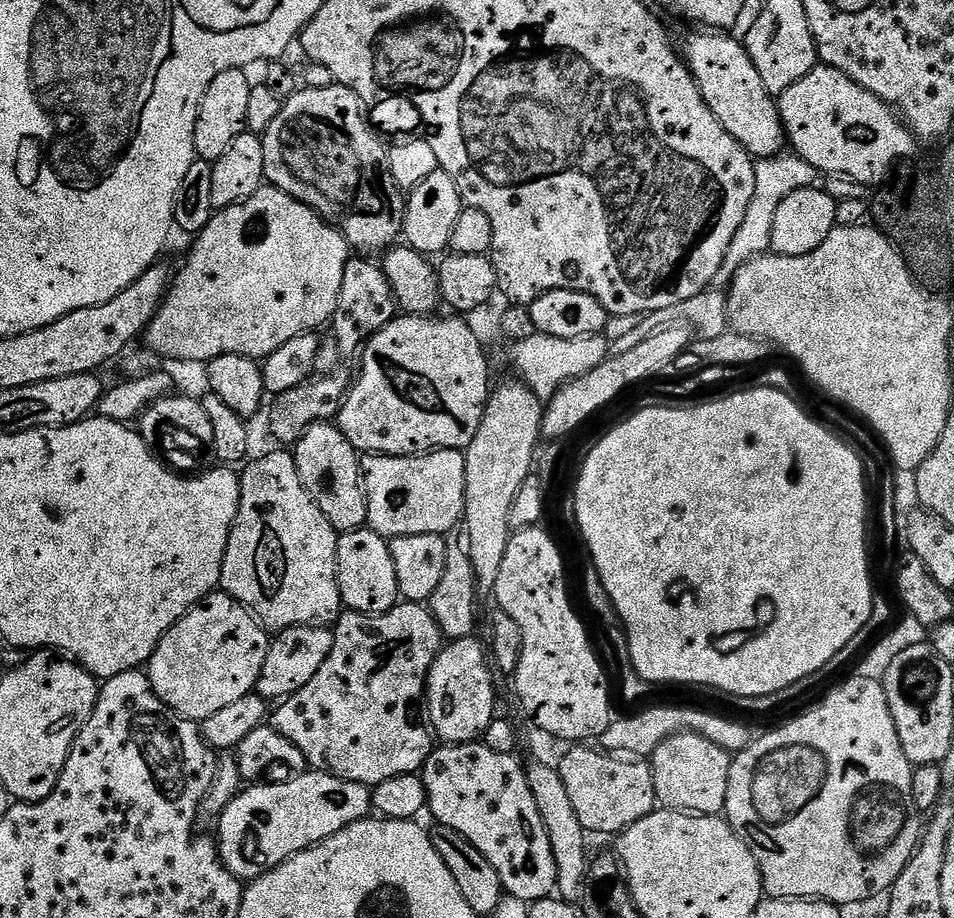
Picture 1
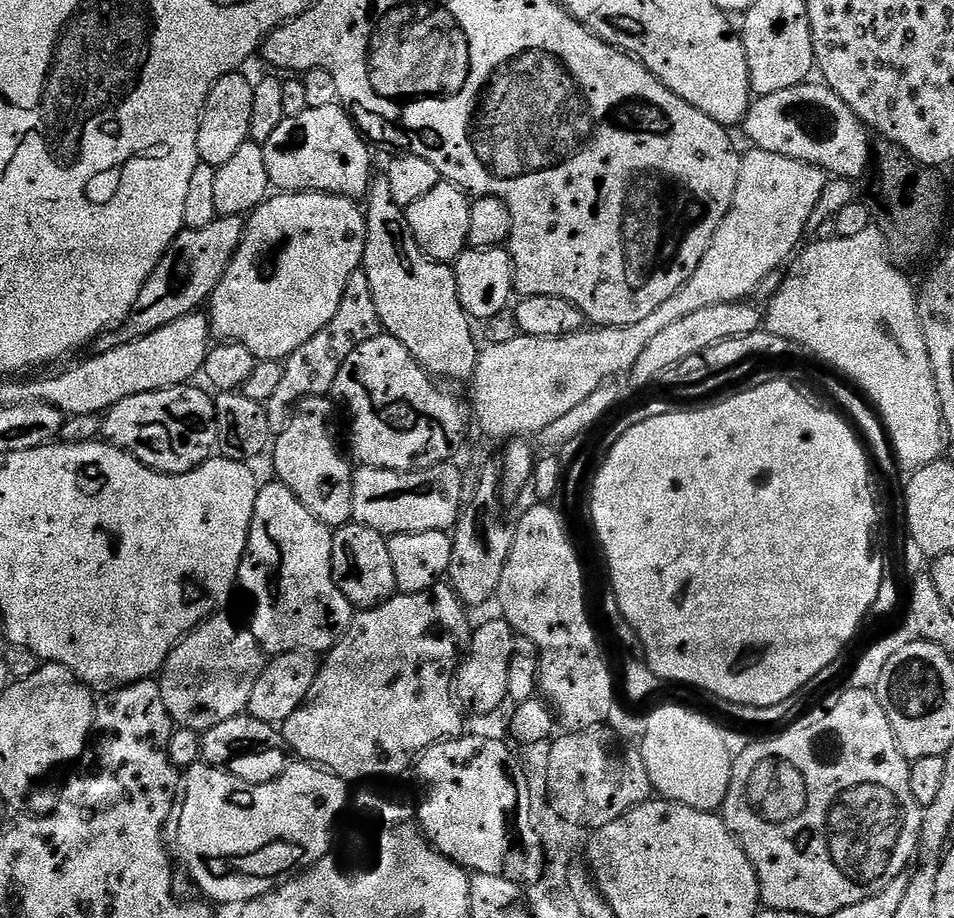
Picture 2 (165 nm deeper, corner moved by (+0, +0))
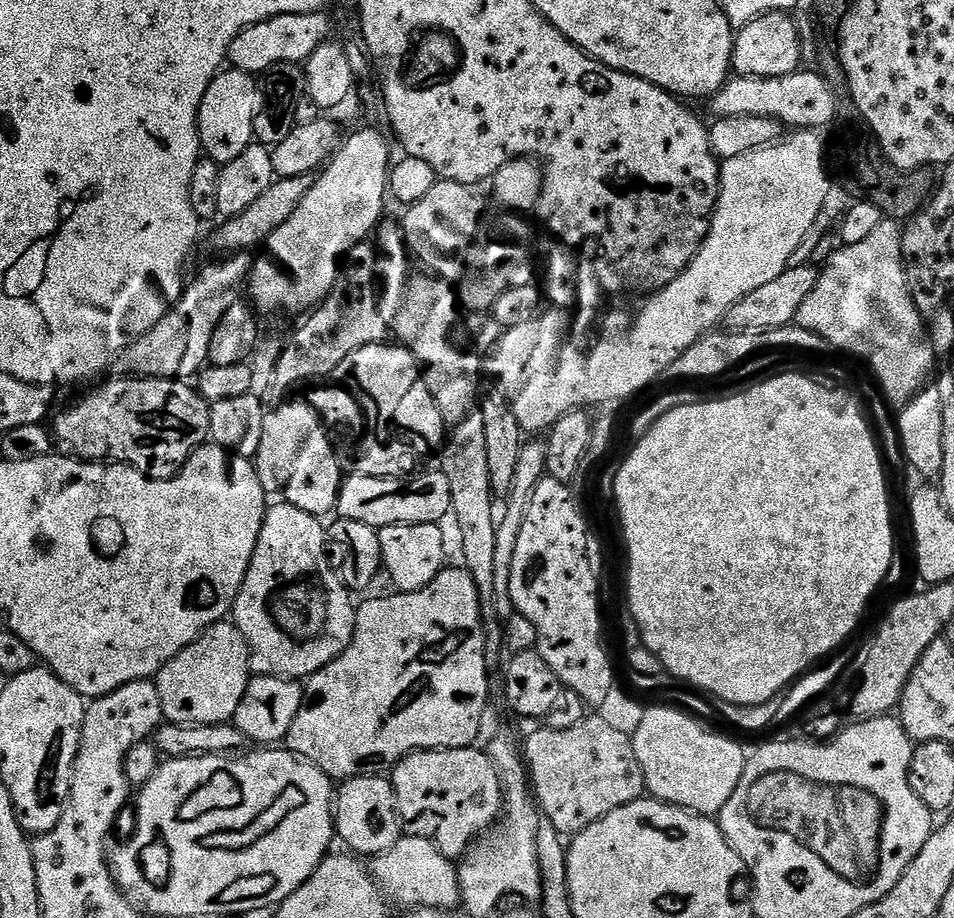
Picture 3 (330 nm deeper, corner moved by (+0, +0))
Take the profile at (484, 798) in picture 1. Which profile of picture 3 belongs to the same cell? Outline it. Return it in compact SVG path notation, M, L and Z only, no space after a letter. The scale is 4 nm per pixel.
M473 746L411 752L390 772L403 831L426 838L453 862L459 861L499 821L504 810L500 771L487 751L478 749Z

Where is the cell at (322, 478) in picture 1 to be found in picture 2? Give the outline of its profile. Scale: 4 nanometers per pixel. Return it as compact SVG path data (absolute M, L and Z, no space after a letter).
M307 396L305 400L300 401L294 415L283 428L279 429L277 436L280 437L277 440L275 437L270 453L272 452L272 468L276 471L275 479L286 485L300 499L302 506L306 506L306 510L310 510L323 524L335 530L352 520L352 473L354 468L346 456L346 461L344 461L344 456L336 449L336 440L332 437L331 430L328 429L328 419L332 416L330 401L328 396Z

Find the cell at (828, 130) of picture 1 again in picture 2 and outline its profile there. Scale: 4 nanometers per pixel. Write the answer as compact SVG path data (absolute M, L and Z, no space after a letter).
M805 82L790 86L790 90L778 90L778 94L756 96L742 125L755 147L770 154L782 154L786 158L801 160L824 169L836 178L855 181L869 171L869 129L823 82Z

